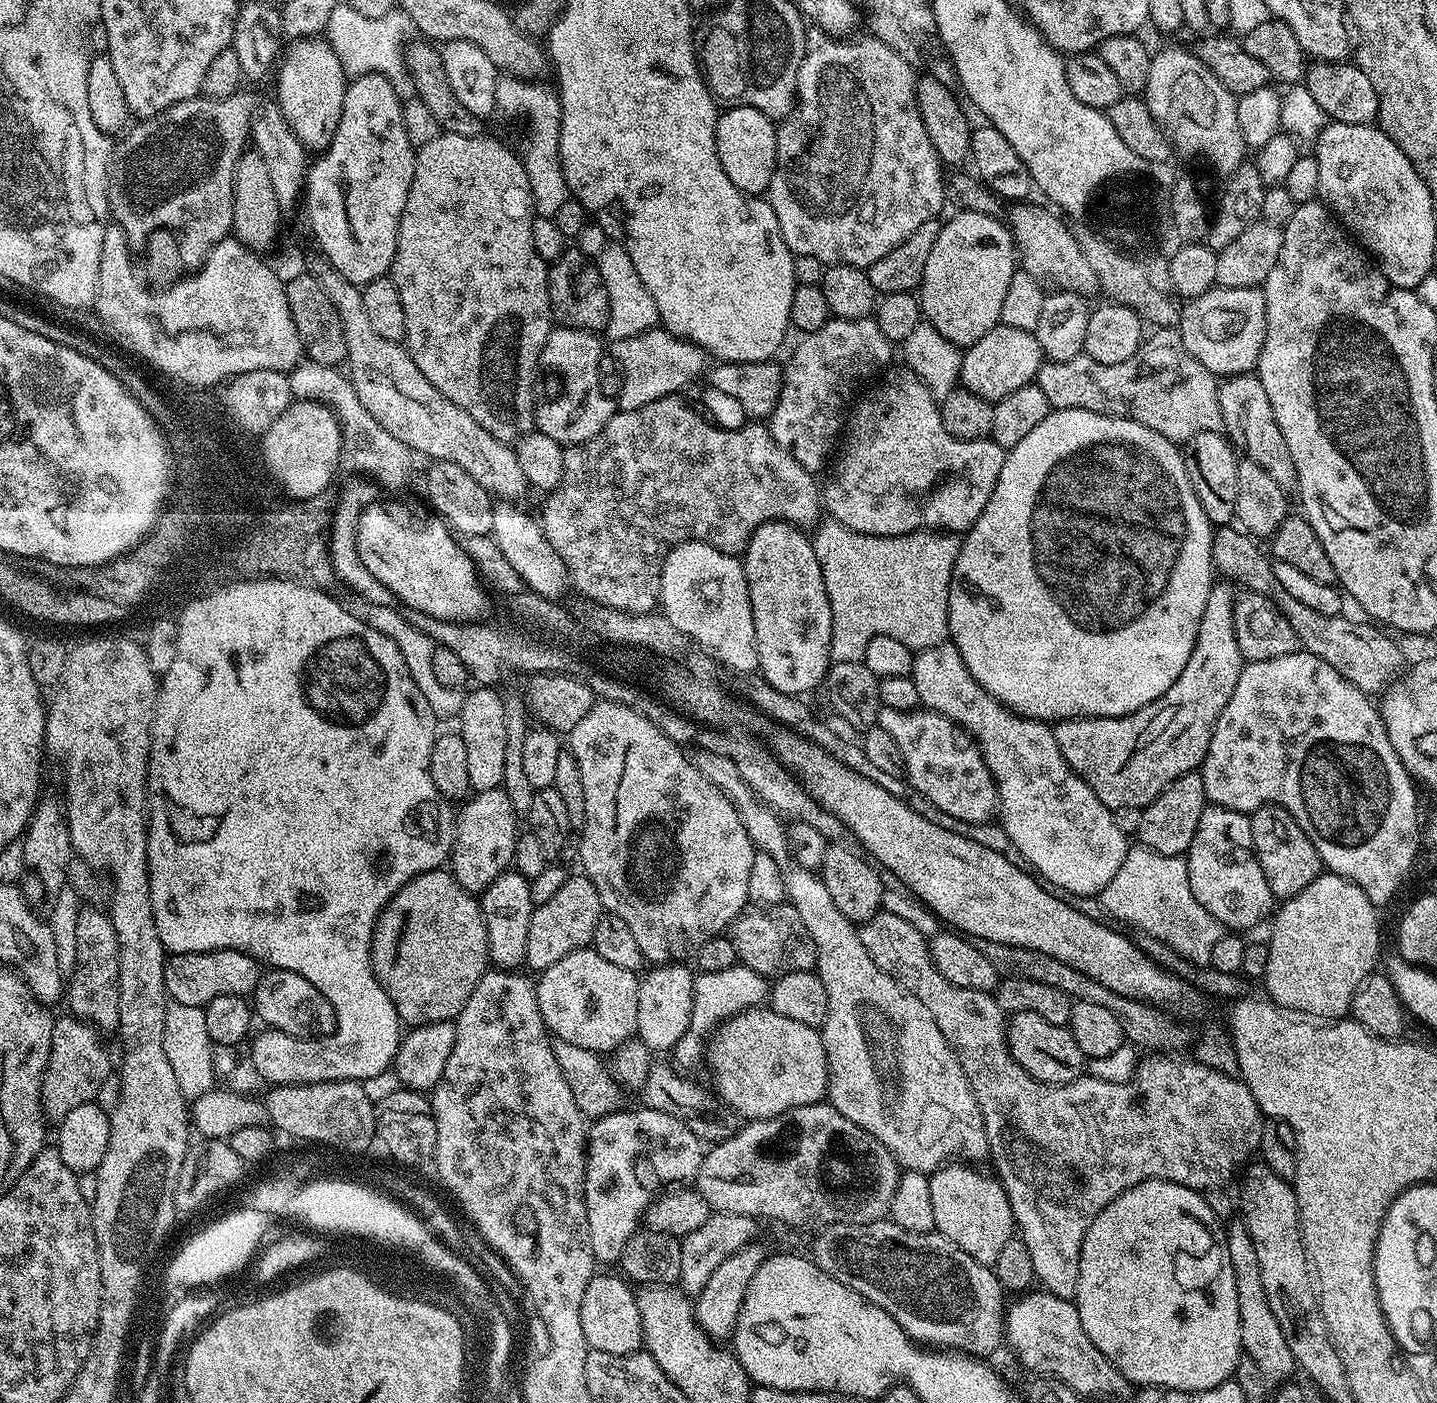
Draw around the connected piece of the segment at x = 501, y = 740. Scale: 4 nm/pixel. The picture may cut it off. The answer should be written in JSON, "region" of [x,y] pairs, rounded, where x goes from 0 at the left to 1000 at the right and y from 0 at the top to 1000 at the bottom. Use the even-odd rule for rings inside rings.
{"region":[[[331,489],[329,490],[329,493],[327,493],[323,497],[323,502],[320,507],[319,511],[319,521],[320,525],[324,529],[324,543],[326,545],[326,548],[327,551],[327,562],[329,565],[338,565],[338,563],[344,563],[344,562],[349,561],[350,557],[350,552],[351,551],[351,538],[352,538],[352,506],[351,505],[351,497],[350,495],[347,496],[346,491],[342,489]]]}

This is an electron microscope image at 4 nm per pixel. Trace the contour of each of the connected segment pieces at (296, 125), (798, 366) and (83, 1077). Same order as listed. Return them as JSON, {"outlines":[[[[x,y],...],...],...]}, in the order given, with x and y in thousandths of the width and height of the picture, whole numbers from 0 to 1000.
{"outlines":[[[[223,26],[206,27],[200,32],[193,46],[195,58],[192,60],[191,73],[195,75],[196,81],[199,81],[199,87],[202,87],[202,93],[207,96],[215,109],[222,110],[230,104],[232,96],[235,93],[235,87],[238,84],[238,73],[241,55],[238,50],[238,44],[235,44],[235,38],[228,32],[228,28]]],[[[578,227],[569,237],[563,237],[557,242],[559,243],[557,249],[551,254],[552,271],[550,268],[547,278],[543,280],[543,285],[536,297],[536,304],[537,311],[558,333],[569,335],[582,319],[583,311],[589,302],[589,294],[596,282],[596,276],[612,262],[617,263],[621,259],[622,245],[614,238],[608,227]]],[[[45,723],[36,731],[36,745],[35,746],[35,754],[31,763],[31,771],[26,777],[28,787],[31,793],[37,800],[41,800],[58,787],[65,786],[67,780],[72,775],[75,766],[79,766],[79,756],[75,753],[72,748],[70,736],[65,733],[61,727],[54,724]]]]}

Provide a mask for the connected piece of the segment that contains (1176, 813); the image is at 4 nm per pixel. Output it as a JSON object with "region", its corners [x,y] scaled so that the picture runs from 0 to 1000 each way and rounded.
{"region":[[[831,550],[820,553],[793,579],[793,585],[791,587],[791,593],[793,595],[793,601],[801,607],[809,610],[824,610],[830,602],[831,594],[834,592],[834,583],[836,583],[839,575],[837,552]]]}

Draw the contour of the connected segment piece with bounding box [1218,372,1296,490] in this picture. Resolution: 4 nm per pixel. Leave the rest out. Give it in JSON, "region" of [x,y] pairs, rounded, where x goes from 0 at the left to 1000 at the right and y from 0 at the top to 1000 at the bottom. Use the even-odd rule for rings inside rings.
{"region":[[[864,265],[854,269],[848,274],[848,287],[852,298],[851,307],[855,314],[861,320],[866,319],[865,324],[873,329],[889,346],[896,349],[900,347],[902,341],[900,326],[898,326],[898,318],[895,318],[895,312],[892,312],[892,306],[887,298],[887,289],[884,289],[884,284],[881,281],[881,275],[878,275],[876,267]]]}

